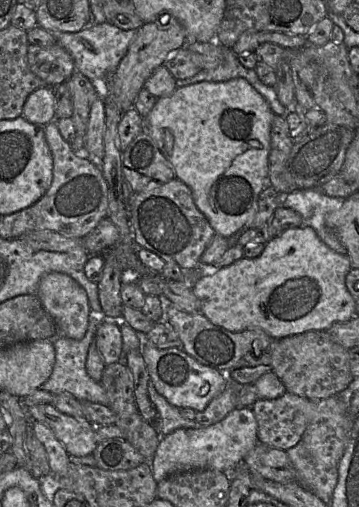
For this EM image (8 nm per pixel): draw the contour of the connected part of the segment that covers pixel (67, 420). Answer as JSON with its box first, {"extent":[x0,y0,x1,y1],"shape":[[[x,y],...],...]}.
{"extent":[26,403,98,456],"shape":[[[52,403],[30,406],[26,412],[33,422],[46,424],[70,456],[92,455],[98,446],[96,427],[86,418],[64,414]]]}

